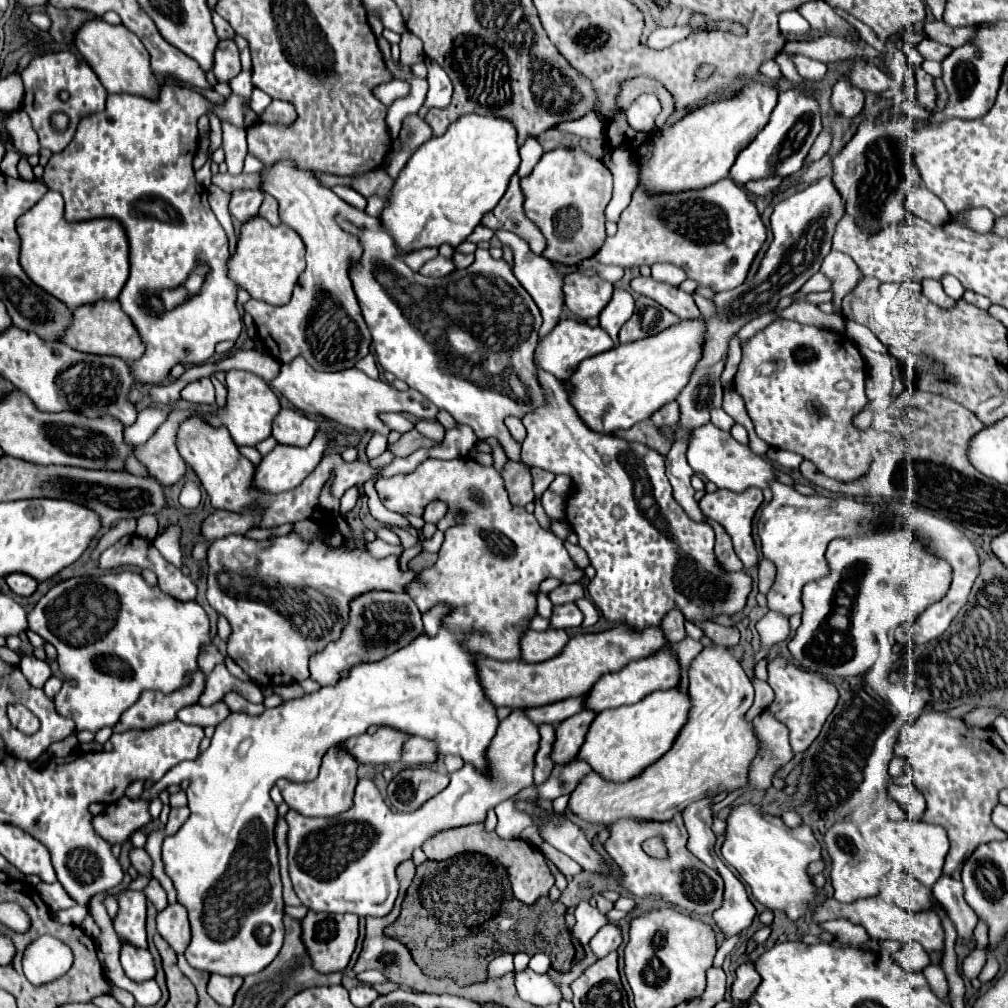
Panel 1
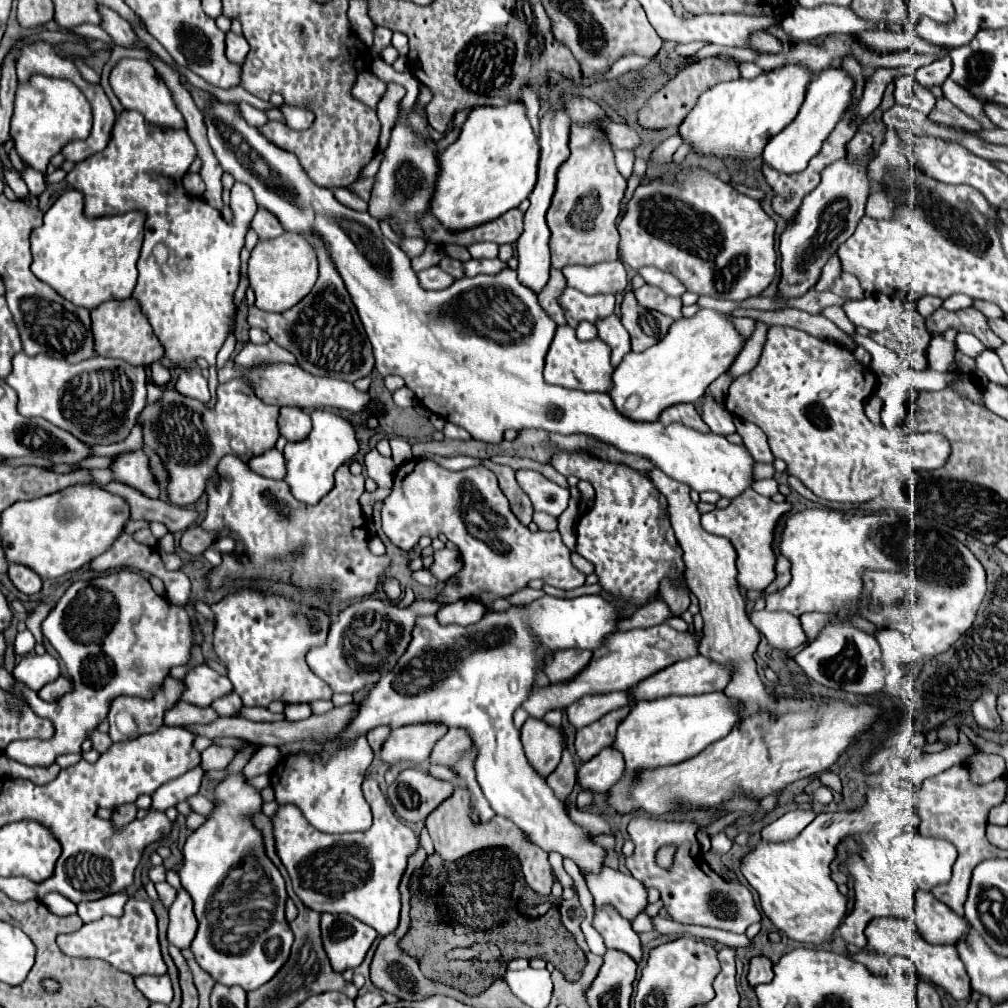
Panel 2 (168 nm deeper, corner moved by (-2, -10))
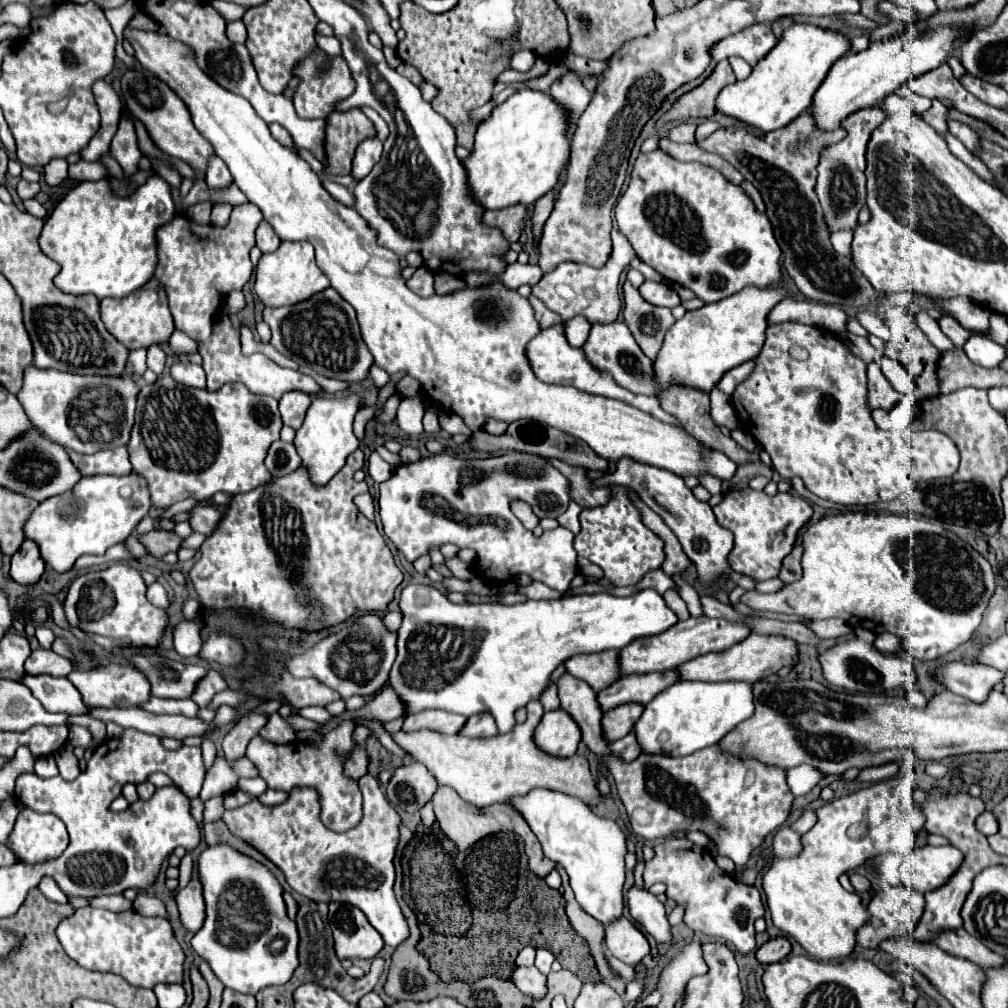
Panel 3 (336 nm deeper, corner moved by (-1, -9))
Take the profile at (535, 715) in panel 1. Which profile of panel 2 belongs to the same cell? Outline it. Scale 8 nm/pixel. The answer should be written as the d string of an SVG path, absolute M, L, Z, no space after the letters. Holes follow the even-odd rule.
M626 692L584 696L584 698L576 700L570 708L566 708L566 716L568 716L568 722L578 730L578 728L584 728L584 726L596 722L604 714L608 714L616 708L628 706L628 704L630 704L630 698Z

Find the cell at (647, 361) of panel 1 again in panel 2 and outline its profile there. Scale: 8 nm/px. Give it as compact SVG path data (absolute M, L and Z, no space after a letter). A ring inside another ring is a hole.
M700 310L692 318L676 320L664 340L636 354L628 352L612 372L610 398L618 412L626 412L630 420L658 420L660 412L682 402L696 402L710 382L730 368L742 350L742 336L728 322L728 314L716 310Z

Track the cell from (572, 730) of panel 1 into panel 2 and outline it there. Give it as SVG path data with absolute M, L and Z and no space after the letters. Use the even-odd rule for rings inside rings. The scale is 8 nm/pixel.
M628 706L620 708L620 710L612 710L610 714L602 716L600 720L596 720L594 724L588 724L584 728L580 728L576 732L576 754L580 760L590 760L594 758L602 748L610 746L614 742L616 736L616 728L618 724L624 720L624 716L630 712Z

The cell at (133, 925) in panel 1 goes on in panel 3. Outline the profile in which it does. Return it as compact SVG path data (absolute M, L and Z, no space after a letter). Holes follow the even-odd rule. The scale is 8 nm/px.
M79 907L57 925L55 933L65 953L89 971L109 971L121 975L133 987L145 989L153 989L157 983L183 983L185 953L167 919L143 917L133 909L113 913Z

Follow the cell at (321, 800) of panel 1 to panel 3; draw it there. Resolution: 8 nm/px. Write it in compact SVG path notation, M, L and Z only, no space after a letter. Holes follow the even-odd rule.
M343 721L333 731L329 731L319 747L313 747L303 741L295 741L289 745L275 745L259 735L253 737L247 745L247 757L255 763L259 777L265 779L269 789L291 791L293 787L313 787L321 795L321 819L333 831L347 831L353 829L361 817L361 791L357 781L343 775L343 757L355 747L351 733L355 725L351 721Z

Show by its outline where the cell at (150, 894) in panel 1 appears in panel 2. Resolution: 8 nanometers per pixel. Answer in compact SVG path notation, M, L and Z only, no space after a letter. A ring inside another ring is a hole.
M166 882L156 884L156 892L158 892L158 898L160 898L160 902L164 904L164 908L170 908L172 902L176 900L176 890L174 890L172 886L168 886Z

